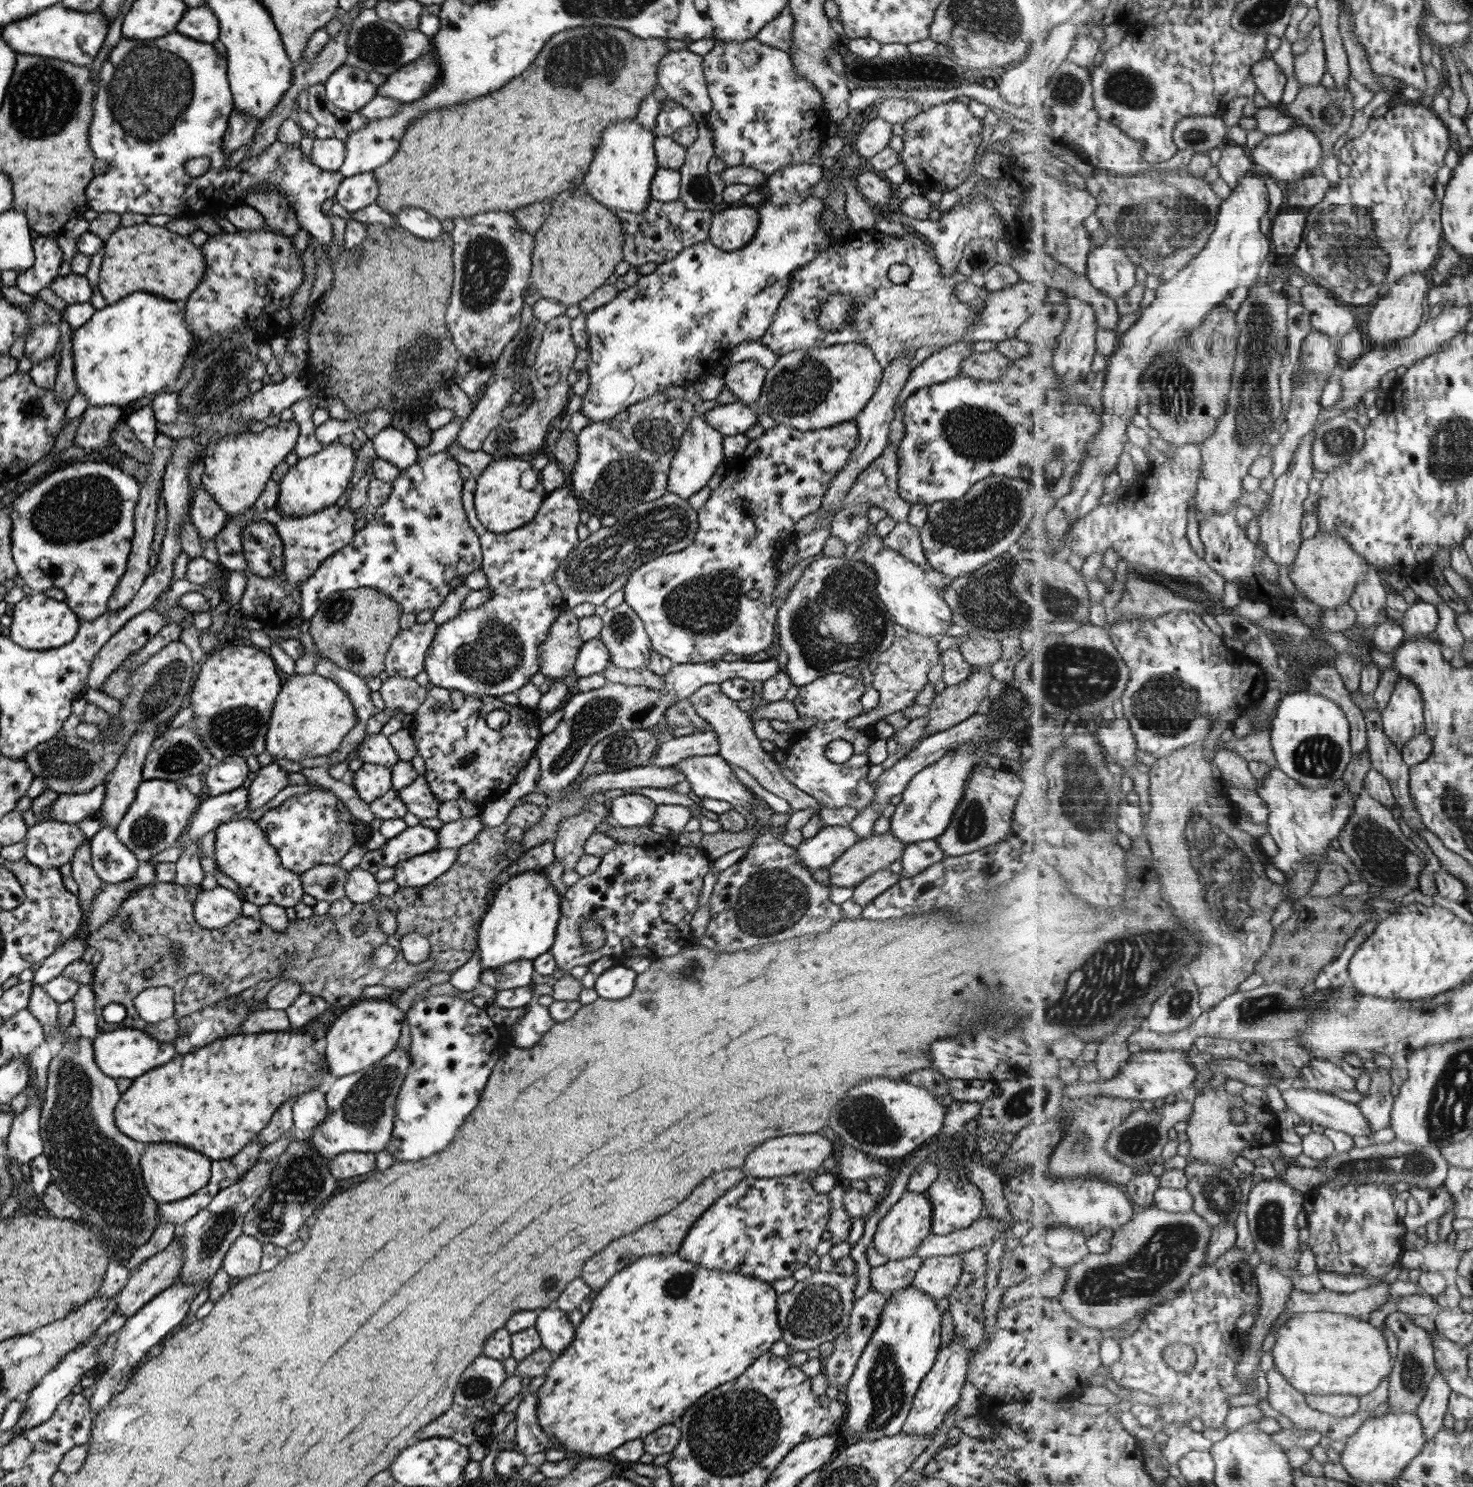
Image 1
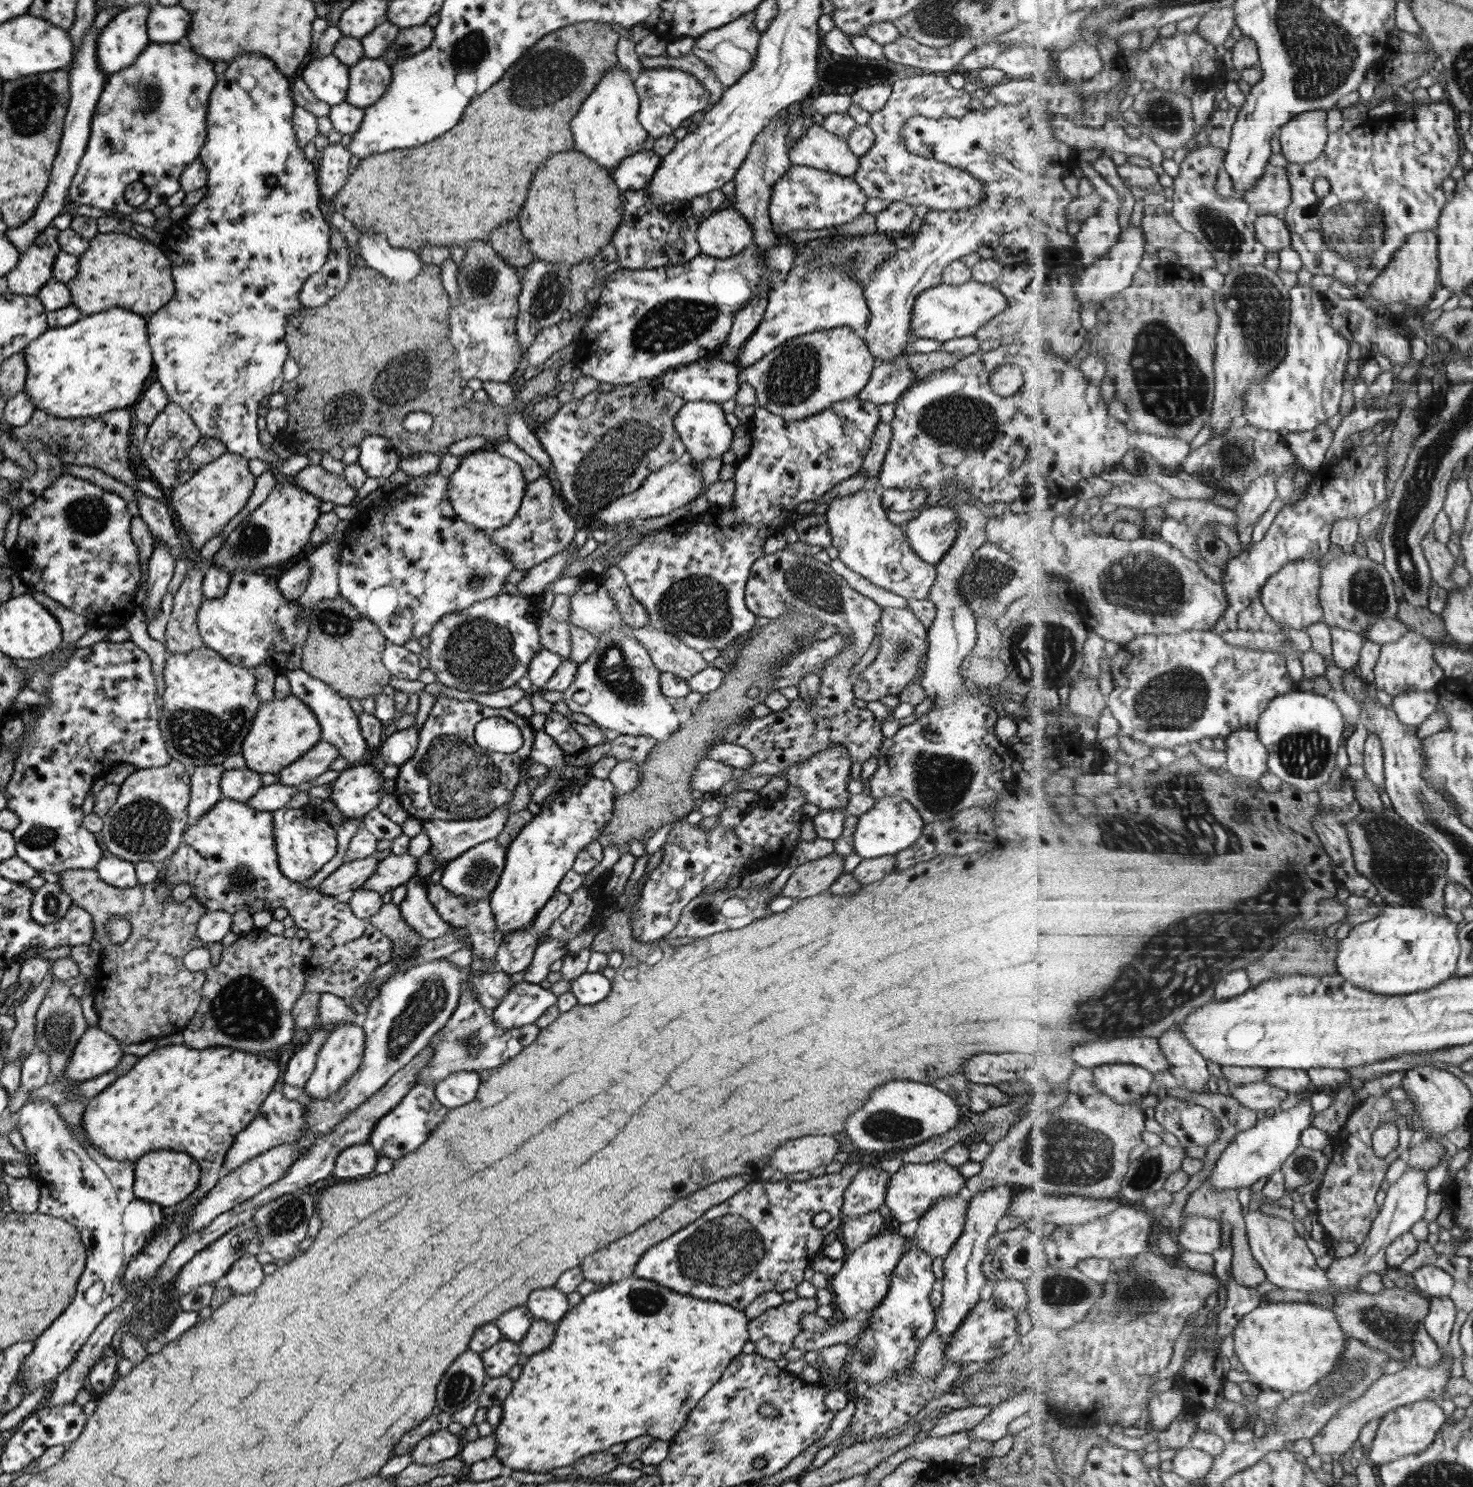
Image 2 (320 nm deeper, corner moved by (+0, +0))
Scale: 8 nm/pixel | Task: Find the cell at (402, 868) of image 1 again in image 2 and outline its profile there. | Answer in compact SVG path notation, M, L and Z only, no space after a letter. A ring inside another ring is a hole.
M415 874L407 880L404 899L397 906L403 922L420 938L431 940L450 931L451 925L439 918L433 904L426 899L426 888L422 878L423 876Z

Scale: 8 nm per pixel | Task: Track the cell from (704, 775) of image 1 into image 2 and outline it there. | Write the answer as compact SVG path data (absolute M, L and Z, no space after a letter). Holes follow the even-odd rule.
M611 629L597 639L597 647L588 660L579 663L577 676L573 676L573 682L562 691L563 702L572 713L580 713L589 717L596 726L603 730L615 730L619 734L629 736L649 736L656 741L665 740L672 732L677 730L680 720L673 711L671 701L661 694L659 686L660 673L653 667L645 649L627 634L619 629Z

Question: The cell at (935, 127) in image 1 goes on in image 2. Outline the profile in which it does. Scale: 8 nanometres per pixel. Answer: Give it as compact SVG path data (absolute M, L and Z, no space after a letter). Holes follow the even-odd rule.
M922 74L894 80L890 95L881 110L870 114L866 125L873 133L871 148L857 160L857 170L852 180L867 199L878 198L907 205L925 206L929 211L954 211L976 207L985 198L983 183L963 171L944 163L915 156L905 148L900 128L913 115L925 118L959 118L970 111L970 94L952 88L943 74Z

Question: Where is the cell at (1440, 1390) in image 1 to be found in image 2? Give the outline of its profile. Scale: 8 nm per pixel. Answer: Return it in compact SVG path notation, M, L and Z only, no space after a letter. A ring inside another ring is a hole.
M1425 1295L1430 1302L1429 1314L1424 1325L1428 1333L1437 1341L1439 1348L1447 1348L1451 1340L1451 1332L1455 1328L1457 1306L1453 1297L1438 1297Z

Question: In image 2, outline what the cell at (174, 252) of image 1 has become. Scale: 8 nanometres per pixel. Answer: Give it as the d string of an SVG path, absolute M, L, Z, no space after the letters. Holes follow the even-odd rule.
M97 233L77 259L77 272L65 287L71 295L70 304L83 316L113 307L147 316L173 298L171 260L167 259L161 246L153 246L127 234Z

